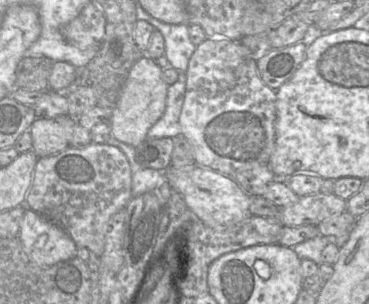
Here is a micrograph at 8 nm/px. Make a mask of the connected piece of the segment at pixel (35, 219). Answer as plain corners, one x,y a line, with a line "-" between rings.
31,209
24,212
18,237
28,258
41,267
77,256
78,246
68,233

